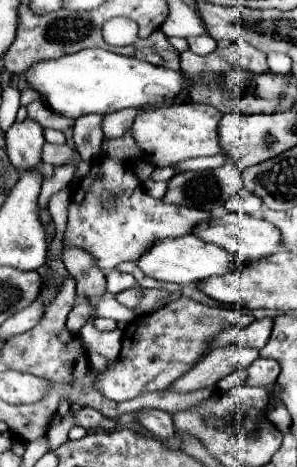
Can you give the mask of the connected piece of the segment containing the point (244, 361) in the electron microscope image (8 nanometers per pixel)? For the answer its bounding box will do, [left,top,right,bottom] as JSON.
[169,346,259,392]

